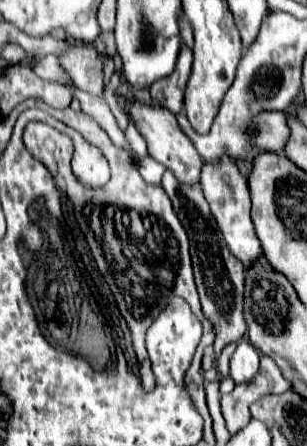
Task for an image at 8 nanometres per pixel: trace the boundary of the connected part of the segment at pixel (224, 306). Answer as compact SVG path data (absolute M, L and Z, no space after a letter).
M164 174L162 186L168 198L172 200L176 216L180 218L190 238L190 256L192 256L194 278L196 278L196 286L202 302L202 312L214 324L214 330L216 330L214 350L216 354L220 354L220 350L226 344L238 342L246 334L246 320L242 316L244 266L240 266L240 260L228 250L224 236L220 234L216 220L208 208L208 202L204 200L200 184L182 184L174 178L174 174Z

